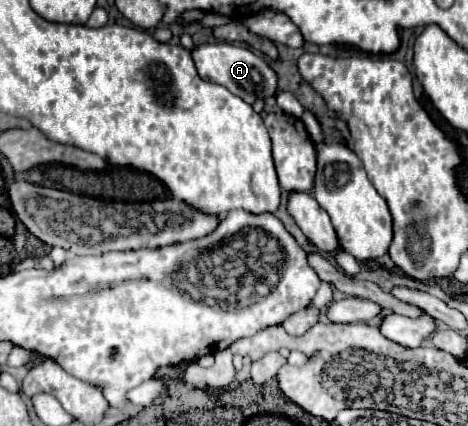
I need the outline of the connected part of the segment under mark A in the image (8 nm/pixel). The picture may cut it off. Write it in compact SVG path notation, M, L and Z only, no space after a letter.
M215 42L215 44L201 44L191 50L191 58L195 62L197 74L207 80L225 86L235 96L243 98L245 102L253 104L257 98L269 98L277 92L277 74L267 66L267 62L255 56L251 50L233 46L229 42Z

